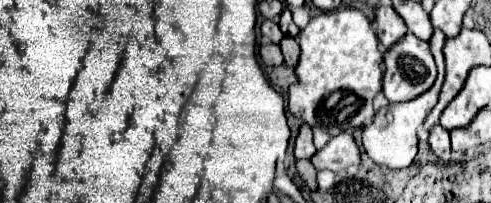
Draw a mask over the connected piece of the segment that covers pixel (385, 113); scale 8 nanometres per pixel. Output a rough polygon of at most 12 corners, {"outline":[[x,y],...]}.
{"outline":[[442,30],[430,48],[434,86],[410,104],[388,104],[364,126],[362,144],[376,164],[402,170],[418,152],[416,130],[444,82]]}

